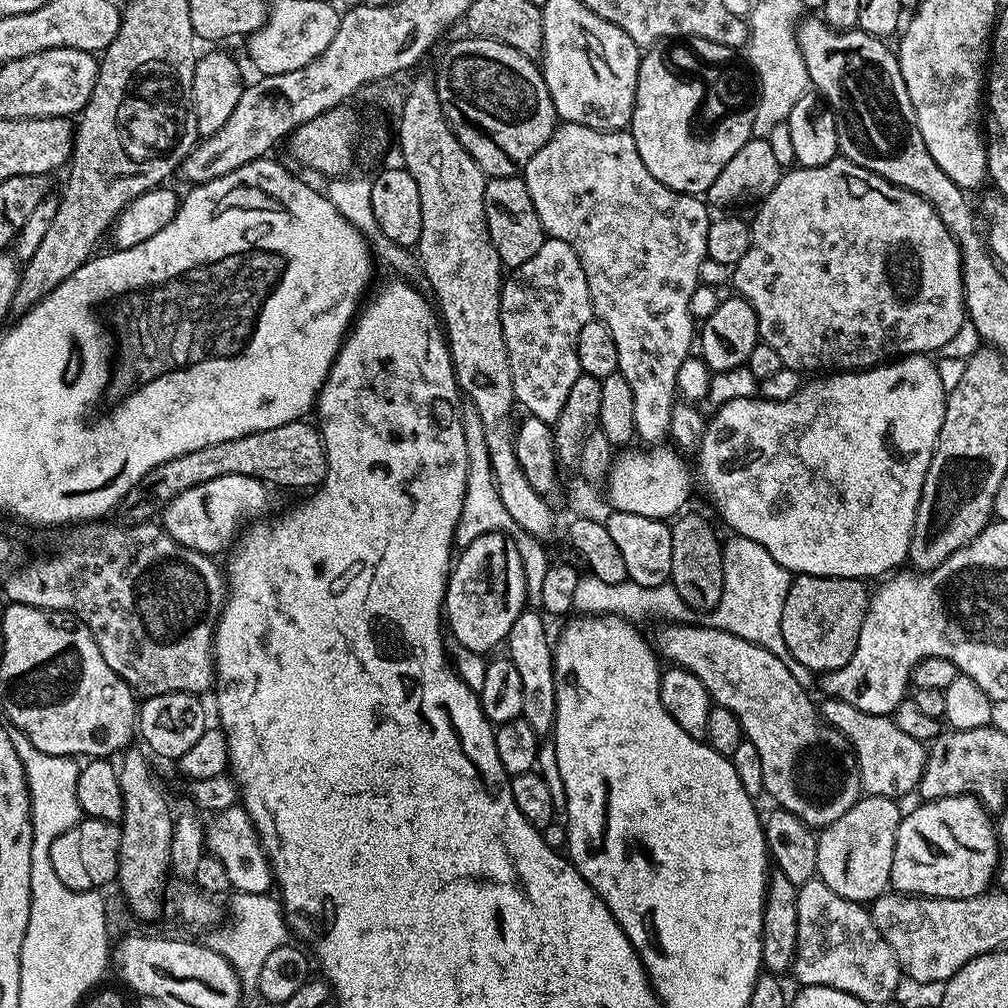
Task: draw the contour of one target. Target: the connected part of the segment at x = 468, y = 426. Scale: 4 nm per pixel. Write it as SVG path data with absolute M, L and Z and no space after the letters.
M465 403L460 409L460 421L466 438L466 494L462 500L462 514L456 527L457 545L463 546L474 542L474 538L482 538L482 534L503 532L512 534L517 531L514 518L510 518L506 506L502 506L502 498L498 498L498 490L494 482L494 470L490 470L490 454L486 454L486 438L482 434L482 418L478 418L478 410Z

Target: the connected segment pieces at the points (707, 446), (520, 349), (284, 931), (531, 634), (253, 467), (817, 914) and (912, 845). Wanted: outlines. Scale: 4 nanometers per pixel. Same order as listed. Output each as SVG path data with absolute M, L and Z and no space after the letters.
M924 354L914 356L906 356L903 358L893 359L891 362L881 362L873 367L863 370L836 370L831 374L820 374L809 382L801 383L800 388L790 398L785 400L766 400L763 398L738 398L731 400L725 404L719 405L715 409L716 417L707 421L704 437L698 449L700 455L700 480L704 483L704 488L708 491L710 499L716 503L716 508L720 511L720 516L733 528L737 537L745 540L753 540L758 542L766 550L766 554L770 554L770 558L774 558L774 562L778 562L785 568L787 572L799 574L801 576L833 576L834 578L850 578L851 580L864 580L868 576L880 576L891 573L893 570L899 569L901 565L907 561L908 551L910 550L910 538L914 530L914 518L918 514L918 502L922 498L922 486L926 482L926 470L930 470L930 458L934 454L934 446L938 442L938 434L942 430L942 418L946 418L946 402L948 401L948 392L946 384L944 388L944 380L940 377L940 372L931 364L929 357Z
M545 239L542 250L538 250L534 258L522 262L522 266L511 269L503 277L500 290L502 334L510 358L516 404L524 407L525 413L549 422L555 422L558 414L562 414L562 406L566 406L566 398L570 398L570 390L582 374L578 360L578 334L582 334L582 326L586 326L586 322L592 319L594 313L590 290L586 286L582 262L578 262L578 254L574 254L566 242Z
M245 892L235 893L230 904L230 923L224 928L217 927L206 943L224 960L230 962L239 974L240 968L256 968L256 976L259 977L263 963L271 951L278 946L289 943L290 929L284 919L283 909L279 899L271 893L246 894Z
M525 610L518 614L514 626L510 626L510 634L506 641L506 657L514 664L519 677L522 678L522 719L530 722L536 736L548 738L551 737L552 727L556 721L556 687L552 665L554 644L550 636L548 640L548 628L544 625L545 617L539 611L536 612Z
M307 419L286 422L286 426L274 426L274 430L262 430L242 438L218 442L214 446L202 446L202 450L194 450L190 454L170 458L170 462L162 462L162 466L154 466L154 470L150 470L138 486L121 498L119 519L129 524L155 521L163 513L165 504L182 494L182 490L190 490L190 486L198 486L226 474L252 476L269 486L277 484L280 488L319 488L328 473L326 450L319 427L308 423Z
M819 878L799 885L798 946L794 976L804 986L830 986L854 994L869 1006L884 1004L897 995L902 969L890 942L874 926L871 911L863 903L839 897Z
M943 796L917 805L898 826L891 887L909 896L983 896L1000 862L998 828L993 817L988 817L989 809L976 796Z

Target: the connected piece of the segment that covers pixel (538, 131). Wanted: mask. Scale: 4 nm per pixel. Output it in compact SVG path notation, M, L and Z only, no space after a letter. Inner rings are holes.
M465 35L465 40L456 40L440 56L440 65L434 71L436 93L448 125L454 130L458 142L478 162L485 177L520 176L526 162L546 146L558 127L558 117L550 90L544 81L543 71L531 56L524 56L514 46L506 46L497 40L481 36Z

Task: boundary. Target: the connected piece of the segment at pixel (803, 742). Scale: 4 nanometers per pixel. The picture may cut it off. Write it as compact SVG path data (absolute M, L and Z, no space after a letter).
M668 622L656 632L656 640L654 636L654 647L665 661L671 662L673 665L690 670L690 674L694 674L694 678L698 678L698 682L702 682L702 686L706 686L708 697L712 699L713 705L718 708L730 710L730 714L734 714L734 718L740 723L740 730L743 739L754 742L754 747L758 749L758 755L762 757L762 782L764 783L764 791L770 797L776 799L775 803L779 807L785 808L790 814L794 814L798 818L802 818L802 822L806 822L813 830L821 830L828 824L834 823L838 818L842 818L844 814L855 806L862 797L862 789L860 786L860 771L858 770L858 762L856 761L856 753L852 751L852 745L848 742L848 737L843 736L837 728L826 723L823 715L812 705L812 700L808 697L806 689L800 685L800 680L791 671L793 670L789 664L782 662L774 654L770 654L770 650L766 650L762 646L758 646L754 642L750 642L746 638L738 638L729 632L723 632L711 626L699 628L693 622Z

